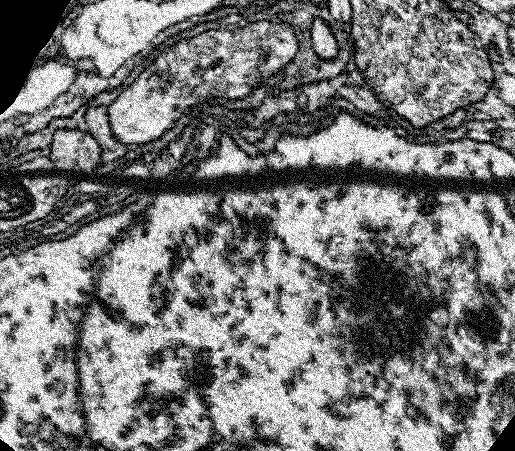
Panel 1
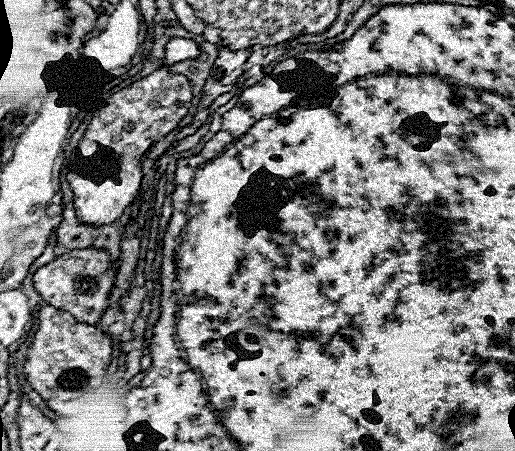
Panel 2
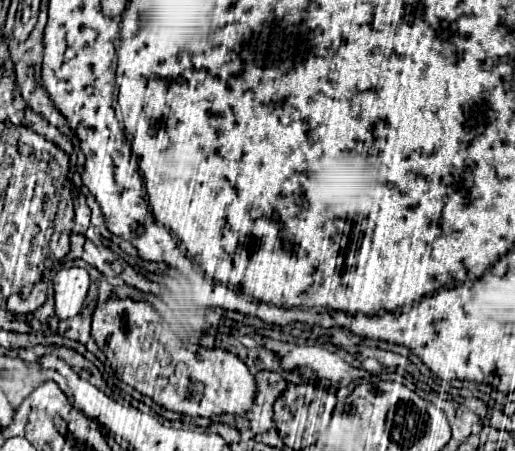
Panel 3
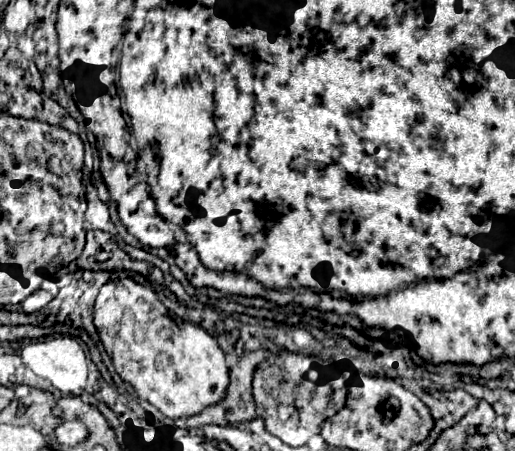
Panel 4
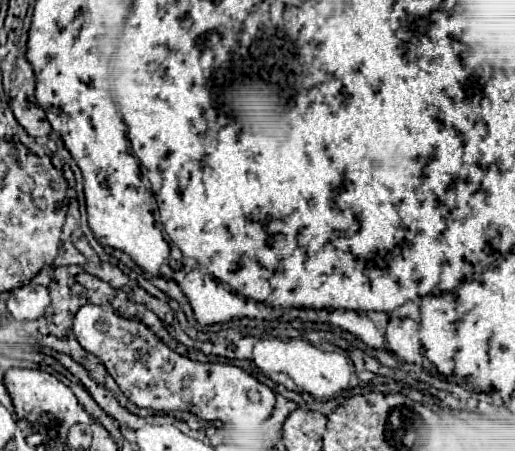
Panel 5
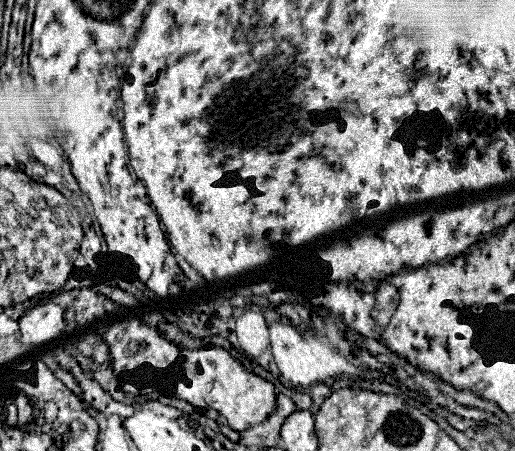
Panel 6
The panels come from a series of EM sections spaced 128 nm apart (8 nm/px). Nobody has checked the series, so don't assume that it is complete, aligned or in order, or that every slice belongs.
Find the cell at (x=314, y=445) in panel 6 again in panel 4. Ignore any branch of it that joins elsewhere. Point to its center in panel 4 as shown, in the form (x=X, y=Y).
(x=295, y=397)

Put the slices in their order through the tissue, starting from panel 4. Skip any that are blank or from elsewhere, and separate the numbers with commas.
4, 2, 3, 1, 5, 6

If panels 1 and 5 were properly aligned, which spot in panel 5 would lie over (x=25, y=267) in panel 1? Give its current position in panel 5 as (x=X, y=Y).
(x=449, y=359)

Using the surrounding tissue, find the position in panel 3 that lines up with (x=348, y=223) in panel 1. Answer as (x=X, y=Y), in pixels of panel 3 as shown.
(x=218, y=135)

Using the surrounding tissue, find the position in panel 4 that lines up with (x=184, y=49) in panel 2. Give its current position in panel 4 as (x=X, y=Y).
(x=69, y=303)

